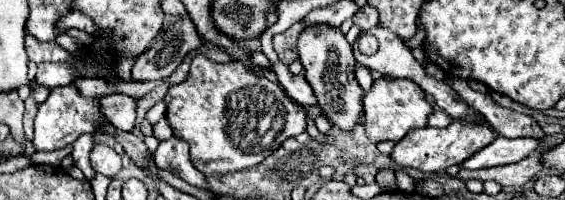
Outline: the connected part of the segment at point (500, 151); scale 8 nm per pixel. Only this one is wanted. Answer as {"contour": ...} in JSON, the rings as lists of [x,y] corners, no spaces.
{"contour":[[[495,137],[495,141],[483,149],[479,149],[475,155],[465,159],[461,163],[463,169],[481,169],[481,167],[497,167],[507,163],[517,163],[523,157],[527,157],[533,149],[537,149],[541,141],[537,139],[507,139],[507,137]]]}

